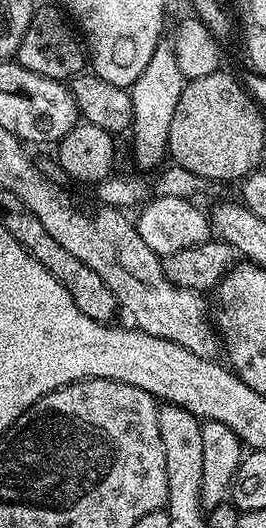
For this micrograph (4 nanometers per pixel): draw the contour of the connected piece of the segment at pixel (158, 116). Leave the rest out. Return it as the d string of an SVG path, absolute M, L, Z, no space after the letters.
M162 42L154 50L154 54L150 54L150 62L146 64L146 69L129 89L133 106L130 135L132 134L132 150L137 169L150 172L148 170L154 167L157 169L162 164L160 162L163 159L165 161L170 121L174 118L175 107L178 106L185 83L178 66L175 47L171 43Z

